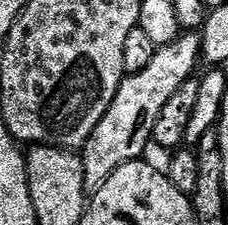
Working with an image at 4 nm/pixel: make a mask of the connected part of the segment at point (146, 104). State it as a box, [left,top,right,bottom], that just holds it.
[80,33,204,192]

